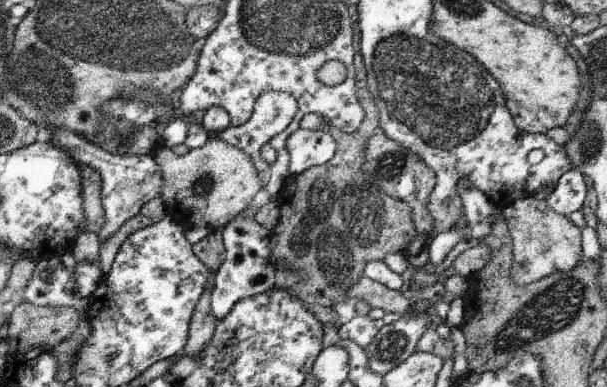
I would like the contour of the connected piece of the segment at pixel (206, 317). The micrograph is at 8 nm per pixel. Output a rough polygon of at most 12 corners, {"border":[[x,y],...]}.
{"border":[[213,273],[190,321],[187,355],[199,355],[215,333]]}

